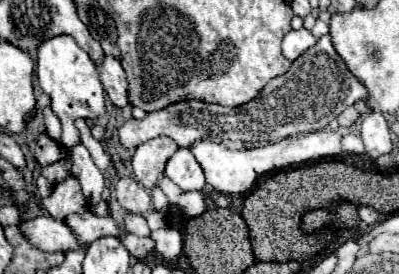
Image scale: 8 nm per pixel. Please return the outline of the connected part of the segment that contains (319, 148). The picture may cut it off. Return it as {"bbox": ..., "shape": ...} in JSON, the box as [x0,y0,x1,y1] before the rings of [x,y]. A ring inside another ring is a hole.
{"bbox":[191,131,343,193],"shape":[[[317,131],[317,133],[309,133],[309,135],[299,135],[299,137],[287,137],[281,139],[277,143],[259,147],[259,149],[243,149],[243,151],[231,151],[227,147],[223,147],[221,143],[215,141],[199,141],[191,147],[193,155],[197,157],[199,165],[205,171],[205,179],[207,183],[221,191],[221,193],[245,193],[253,187],[253,183],[257,178],[265,173],[276,171],[276,169],[285,169],[291,165],[301,165],[307,161],[317,161],[323,157],[337,157],[343,155],[341,149],[341,133],[339,131]]]}

